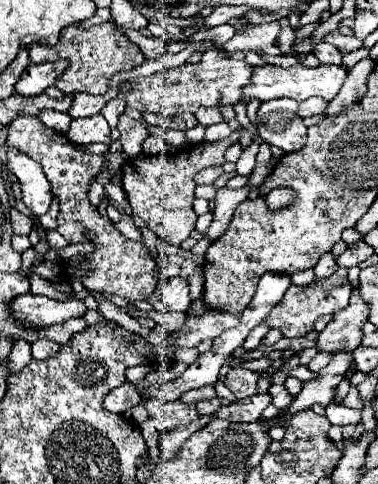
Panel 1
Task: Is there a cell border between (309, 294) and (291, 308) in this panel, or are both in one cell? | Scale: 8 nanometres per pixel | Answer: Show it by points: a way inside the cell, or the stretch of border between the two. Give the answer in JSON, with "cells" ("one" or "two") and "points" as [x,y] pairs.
{"cells":"one","points":[[301,308]]}

